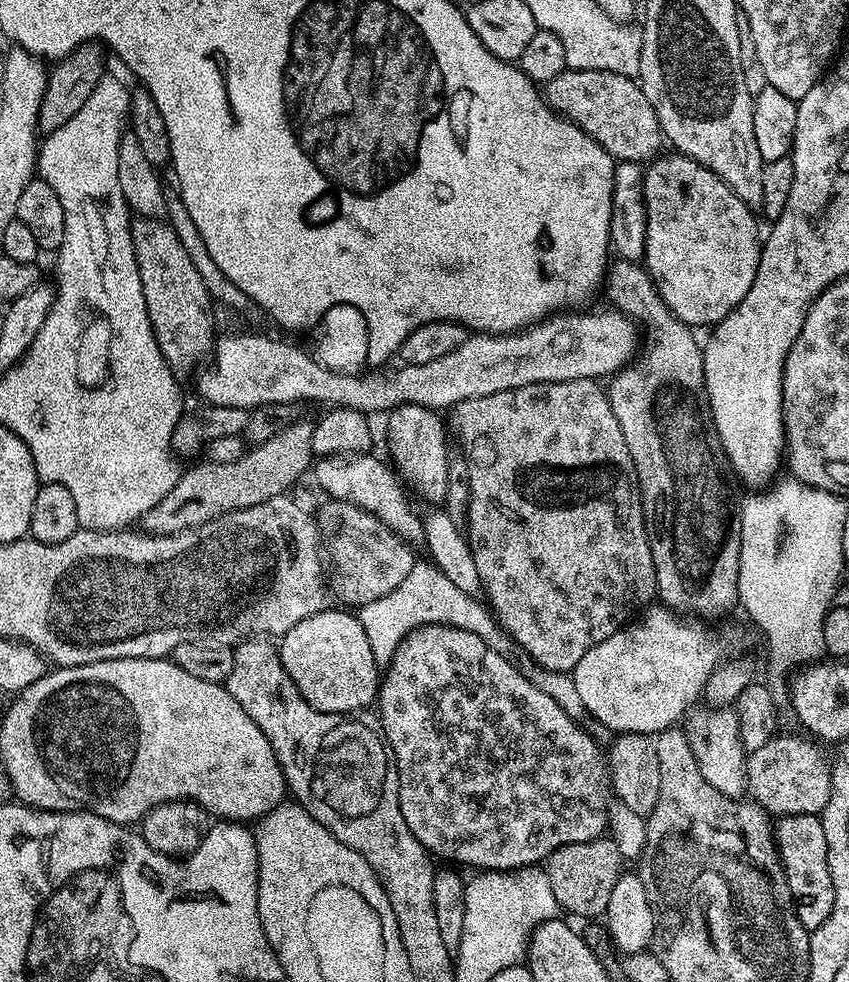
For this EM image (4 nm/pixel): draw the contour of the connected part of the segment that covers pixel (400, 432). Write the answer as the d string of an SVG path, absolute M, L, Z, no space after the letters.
M404 404L404 412L397 412L393 408L392 410L396 413L396 416L393 416L391 412L387 413L388 444L392 447L393 461L391 460L391 463L398 469L399 475L409 485L412 483L422 495L440 498L443 497L448 481L450 449L448 449L447 442L444 441L444 427L446 424L443 419L432 420L432 416L428 416L431 408L420 412L422 407L421 404L415 404L413 408L407 408Z

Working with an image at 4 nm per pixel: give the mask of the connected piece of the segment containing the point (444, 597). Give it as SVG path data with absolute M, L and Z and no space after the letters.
M420 562L396 590L374 602L361 605L358 615L378 666L386 666L392 660L397 646L404 640L405 634L423 624L454 625L458 629L470 630L482 637L496 653L513 657L513 637L506 632L501 634L501 627L495 617L478 601L477 597L466 594L450 578L442 575L433 563Z

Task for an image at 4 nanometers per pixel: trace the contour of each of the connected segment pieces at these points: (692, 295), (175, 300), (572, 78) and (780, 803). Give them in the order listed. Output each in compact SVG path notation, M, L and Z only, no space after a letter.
M671 155L649 163L643 173L644 205L648 211L648 237L644 247L646 269L671 315L680 319L681 325L715 326L727 320L730 313L744 303L758 278L762 244L756 241L756 220L752 217L755 215L753 209L741 202L709 168L703 168L688 156Z
M158 218L133 219L130 224L132 245L158 350L162 350L162 358L166 358L166 366L170 366L172 373L183 378L187 372L195 373L201 367L199 364L213 355L214 301L203 285L201 275L186 255L186 250L182 250L182 242L178 242L176 232L161 222Z
M594 69L566 70L547 81L542 92L561 113L571 117L617 161L644 166L665 151L666 137L655 106L631 76Z
M777 734L766 746L747 753L747 758L747 795L773 817L820 816L830 802L832 768L818 745L800 736Z

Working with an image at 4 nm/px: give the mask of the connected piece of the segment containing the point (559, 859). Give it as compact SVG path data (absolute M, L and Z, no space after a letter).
M601 838L562 846L548 857L546 875L550 882L550 890L554 890L556 903L563 911L565 908L576 916L600 918L608 911L610 894L620 881L622 875L620 867L625 864L626 860L621 856L614 840Z

